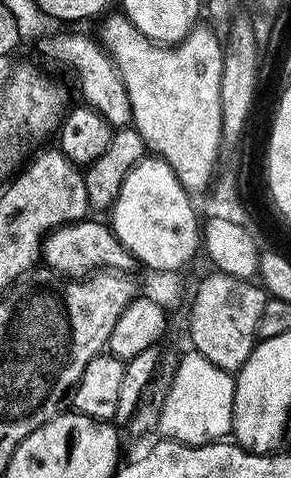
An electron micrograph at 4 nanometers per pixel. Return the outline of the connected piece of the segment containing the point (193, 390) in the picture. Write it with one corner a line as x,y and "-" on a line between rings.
188,350
175,370
164,402
161,402
156,426
159,436
186,446
203,446
228,437
231,434
234,394
234,377
230,371
219,369
209,364
200,353

